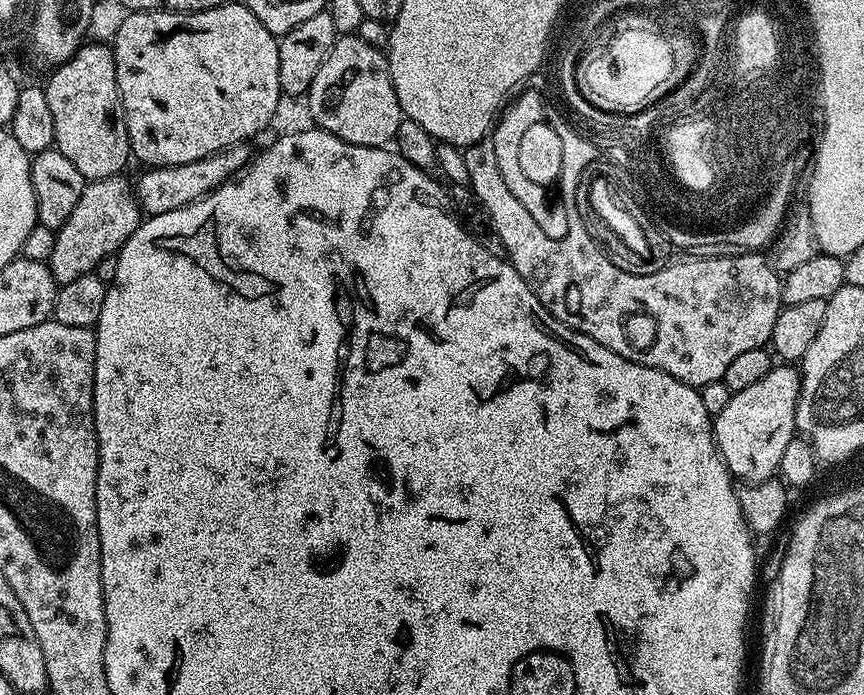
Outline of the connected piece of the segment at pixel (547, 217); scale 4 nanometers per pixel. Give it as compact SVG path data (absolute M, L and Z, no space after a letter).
M535 87L519 91L501 111L490 134L490 139L493 142L494 154L497 156L497 167L501 171L502 178L505 180L505 185L508 187L510 194L513 194L514 198L525 207L527 219L536 228L542 230L546 237L556 241L564 238L571 213L569 209L560 206L553 211L546 196L548 194L547 189L540 184L531 182L521 169L521 165L519 165L521 139L523 139L523 135L525 135L529 127L545 121L544 103L545 101L538 94Z

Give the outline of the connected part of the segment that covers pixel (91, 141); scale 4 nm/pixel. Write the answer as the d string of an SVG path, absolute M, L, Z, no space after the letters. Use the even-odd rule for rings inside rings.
M85 42L80 45L70 59L64 64L58 64L51 69L48 84L43 85L46 103L50 106L50 115L54 118L55 148L70 162L74 162L78 174L84 176L85 181L101 180L111 176L119 176L130 161L128 147L128 127L124 121L124 107L120 101L118 78L116 77L116 53L104 44Z

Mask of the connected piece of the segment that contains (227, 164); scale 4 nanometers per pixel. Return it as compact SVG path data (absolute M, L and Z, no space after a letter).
M247 143L231 144L221 152L210 154L206 158L198 158L185 164L166 164L152 166L134 180L136 201L148 216L170 214L170 210L178 210L187 204L209 196L213 190L220 188L227 180L233 179L250 159Z

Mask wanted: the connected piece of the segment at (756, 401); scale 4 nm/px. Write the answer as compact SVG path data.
M780 362L754 386L732 393L722 414L714 418L716 448L737 481L761 484L777 475L786 446L797 435L796 411L800 397L800 375L791 363Z

